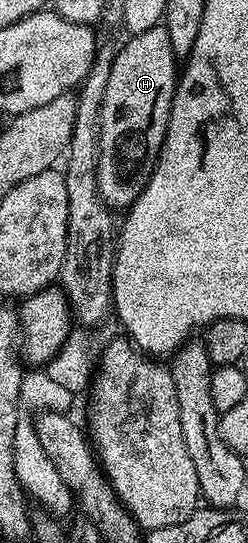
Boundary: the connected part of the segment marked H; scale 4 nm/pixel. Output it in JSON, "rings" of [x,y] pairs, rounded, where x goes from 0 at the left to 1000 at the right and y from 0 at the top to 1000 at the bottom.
{"rings":[[[653,44],[589,59],[536,63],[516,74],[472,90],[403,201],[403,357],[456,390],[512,389],[516,381],[544,376],[621,317],[669,250],[694,179],[718,149],[718,110],[685,87],[685,63]]]}

